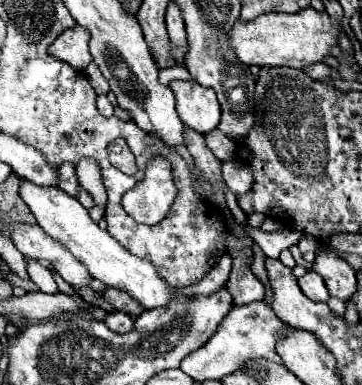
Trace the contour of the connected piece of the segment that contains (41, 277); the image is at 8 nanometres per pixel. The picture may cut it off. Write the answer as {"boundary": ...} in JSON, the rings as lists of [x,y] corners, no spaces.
{"boundary":[[[28,260],[28,276],[42,292],[48,292],[48,294],[58,292],[58,286],[52,278],[52,270],[48,266],[42,266],[38,260]]]}

